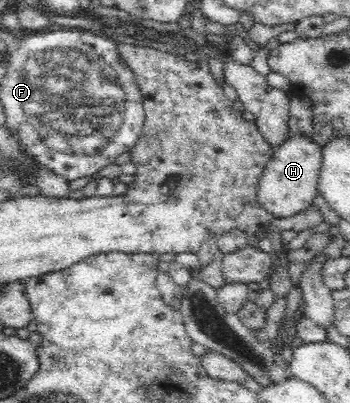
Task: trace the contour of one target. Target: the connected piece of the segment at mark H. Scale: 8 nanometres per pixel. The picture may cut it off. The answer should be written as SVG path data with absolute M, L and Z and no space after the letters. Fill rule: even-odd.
M288 138L275 149L264 167L258 185L258 203L276 219L288 218L313 207L313 198L318 194L322 157L321 147L310 138Z

